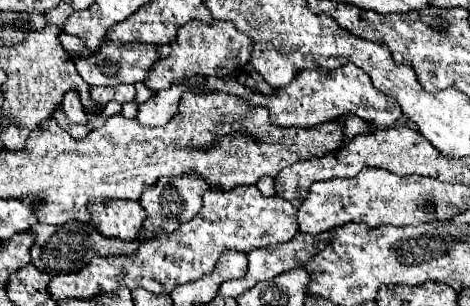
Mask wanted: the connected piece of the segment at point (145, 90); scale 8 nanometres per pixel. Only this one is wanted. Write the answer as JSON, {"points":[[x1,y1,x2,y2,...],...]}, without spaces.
{"points":[[138,81,138,83,134,83,134,87,136,87,136,103,140,105,140,103,146,103,152,95,154,95,154,91,148,87,148,85,144,85,142,81]]}

